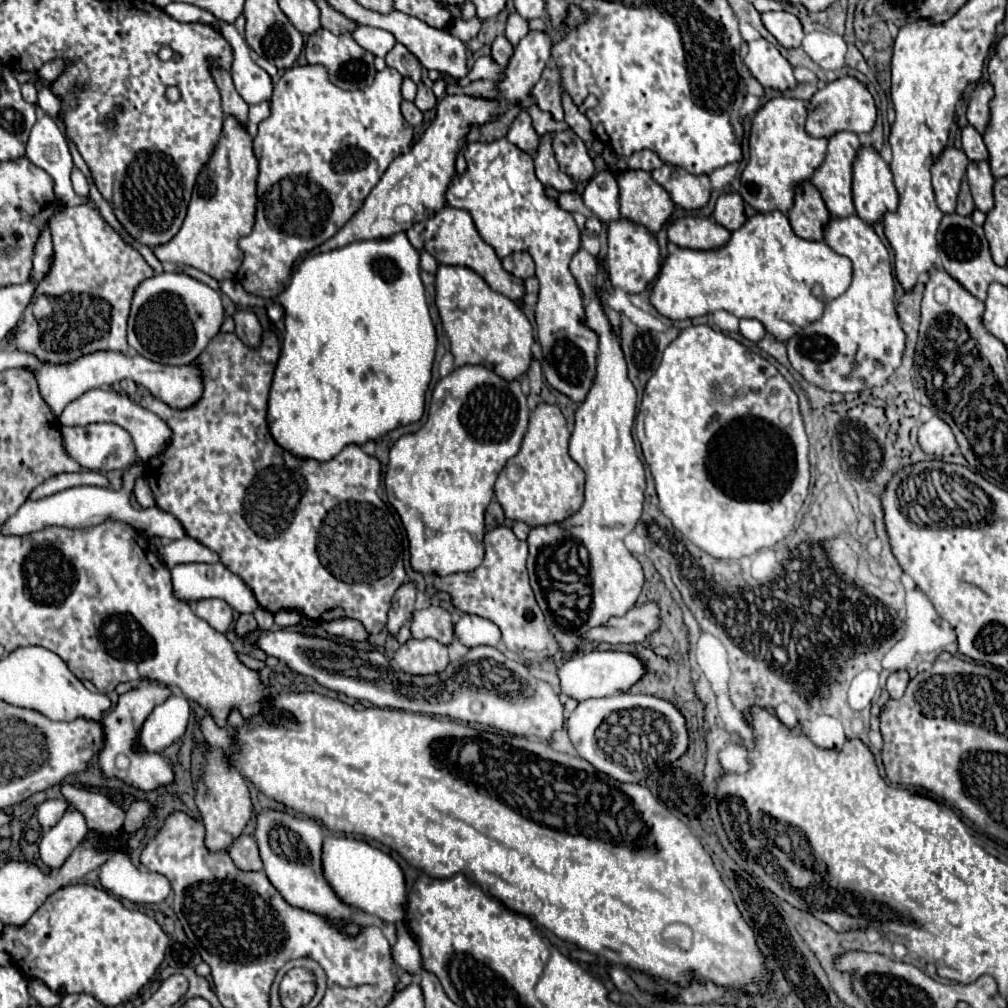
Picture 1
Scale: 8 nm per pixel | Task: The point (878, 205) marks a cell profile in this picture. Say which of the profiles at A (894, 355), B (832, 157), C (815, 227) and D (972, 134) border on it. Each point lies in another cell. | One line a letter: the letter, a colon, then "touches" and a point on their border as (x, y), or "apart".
A: touches (862, 219)
B: touches (852, 178)
C: apart
D: apart

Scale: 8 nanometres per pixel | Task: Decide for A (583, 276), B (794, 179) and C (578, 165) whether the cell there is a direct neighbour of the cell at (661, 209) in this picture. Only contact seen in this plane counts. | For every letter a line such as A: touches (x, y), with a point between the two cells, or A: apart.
A: apart
B: apart
C: apart

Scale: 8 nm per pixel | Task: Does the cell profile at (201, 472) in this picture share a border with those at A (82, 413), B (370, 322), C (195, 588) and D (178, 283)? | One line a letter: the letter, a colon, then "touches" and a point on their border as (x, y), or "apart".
A: touches (167, 425)
B: touches (268, 425)
C: touches (241, 579)
D: touches (207, 346)

